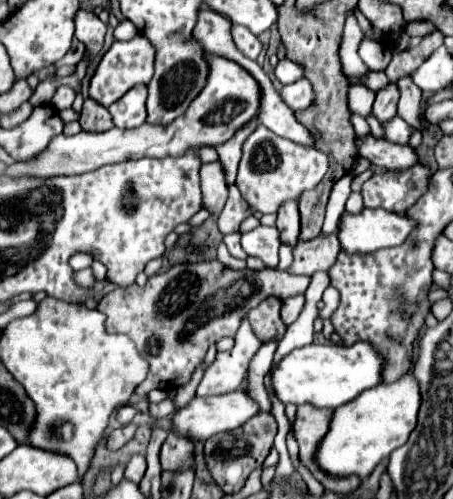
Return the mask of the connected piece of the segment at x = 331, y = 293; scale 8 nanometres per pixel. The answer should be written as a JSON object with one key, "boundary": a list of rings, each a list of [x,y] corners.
{"boundary":[[[328,286],[323,293],[322,300],[325,306],[319,311],[318,317],[328,319],[339,306],[340,294],[334,287]]]}

